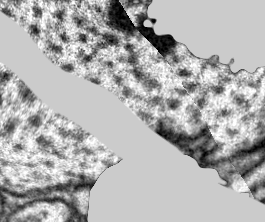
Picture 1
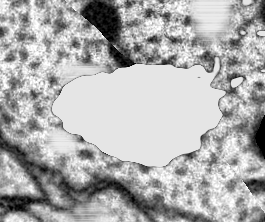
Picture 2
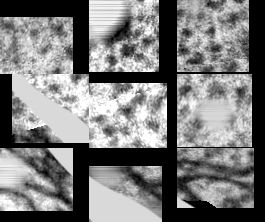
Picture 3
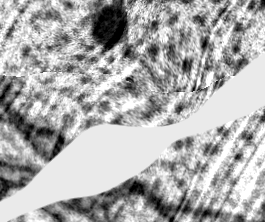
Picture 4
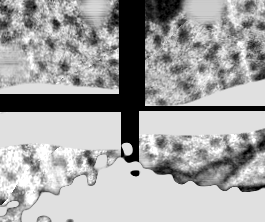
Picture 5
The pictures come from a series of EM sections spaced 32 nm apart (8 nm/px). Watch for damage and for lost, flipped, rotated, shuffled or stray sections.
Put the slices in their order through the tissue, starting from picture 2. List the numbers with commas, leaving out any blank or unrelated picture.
2, 5, 4, 1, 3

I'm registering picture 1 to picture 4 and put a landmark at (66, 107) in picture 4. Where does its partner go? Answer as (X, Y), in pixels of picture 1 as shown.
(220, 135)

